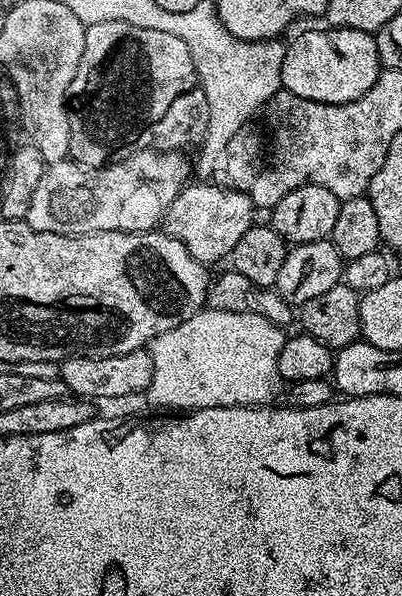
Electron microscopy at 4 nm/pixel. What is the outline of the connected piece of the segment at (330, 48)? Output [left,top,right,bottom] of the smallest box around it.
[282,27,384,105]

